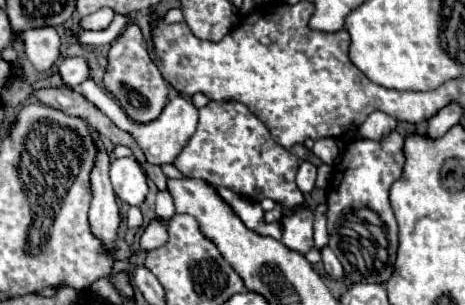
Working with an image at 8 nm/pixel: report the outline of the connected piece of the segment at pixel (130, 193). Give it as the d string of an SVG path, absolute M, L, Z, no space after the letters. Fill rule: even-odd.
M116 158L110 164L110 180L116 196L132 206L140 206L146 198L148 184L140 164L134 158Z

